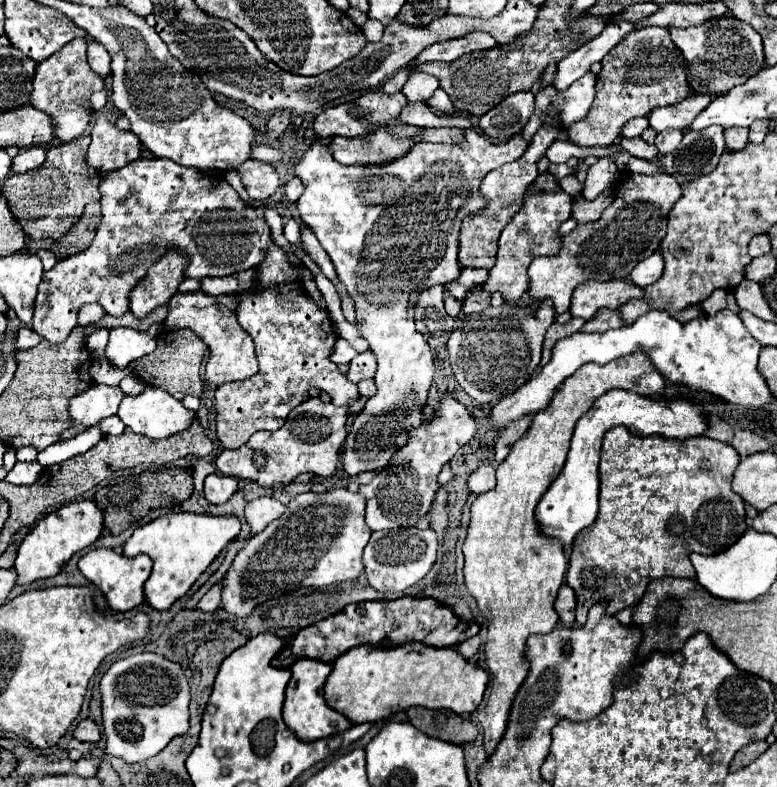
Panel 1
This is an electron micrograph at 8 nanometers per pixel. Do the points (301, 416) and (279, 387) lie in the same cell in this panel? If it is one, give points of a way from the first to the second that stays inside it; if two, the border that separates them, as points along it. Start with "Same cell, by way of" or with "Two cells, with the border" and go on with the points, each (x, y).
Two cells, with the border (226, 449), (239, 449), (257, 432), (279, 430), (285, 424), (291, 410), (294, 410), (303, 400), (310, 397)

